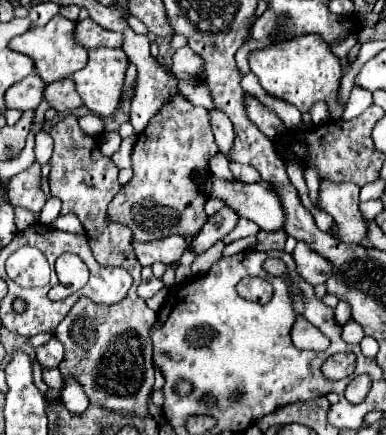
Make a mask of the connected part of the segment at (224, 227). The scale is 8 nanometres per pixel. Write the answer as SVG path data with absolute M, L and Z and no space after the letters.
M224 206L222 210L218 210L214 216L208 218L200 234L194 236L194 252L204 254L214 242L222 240L228 232L232 232L236 222L238 222L238 214L230 206Z

